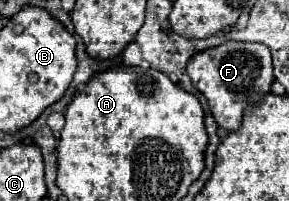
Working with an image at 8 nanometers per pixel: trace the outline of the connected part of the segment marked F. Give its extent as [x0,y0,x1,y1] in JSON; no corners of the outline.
[187,41,273,131]

